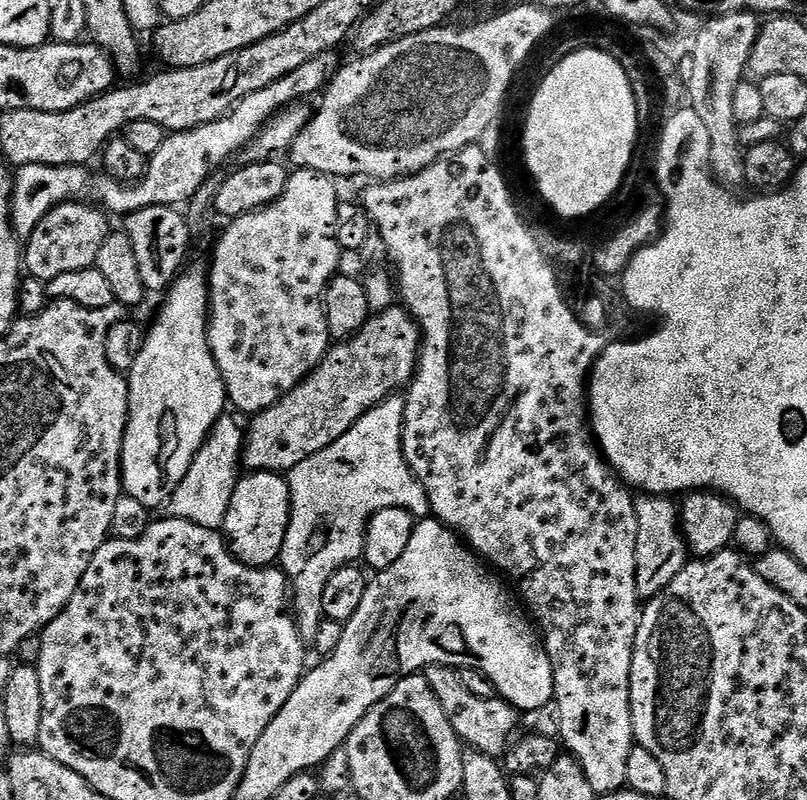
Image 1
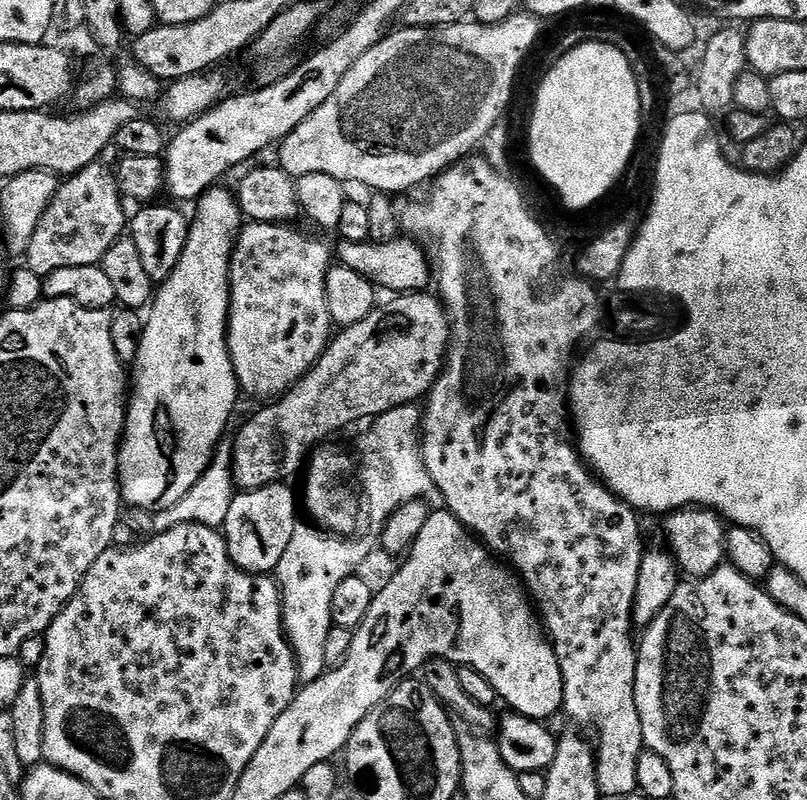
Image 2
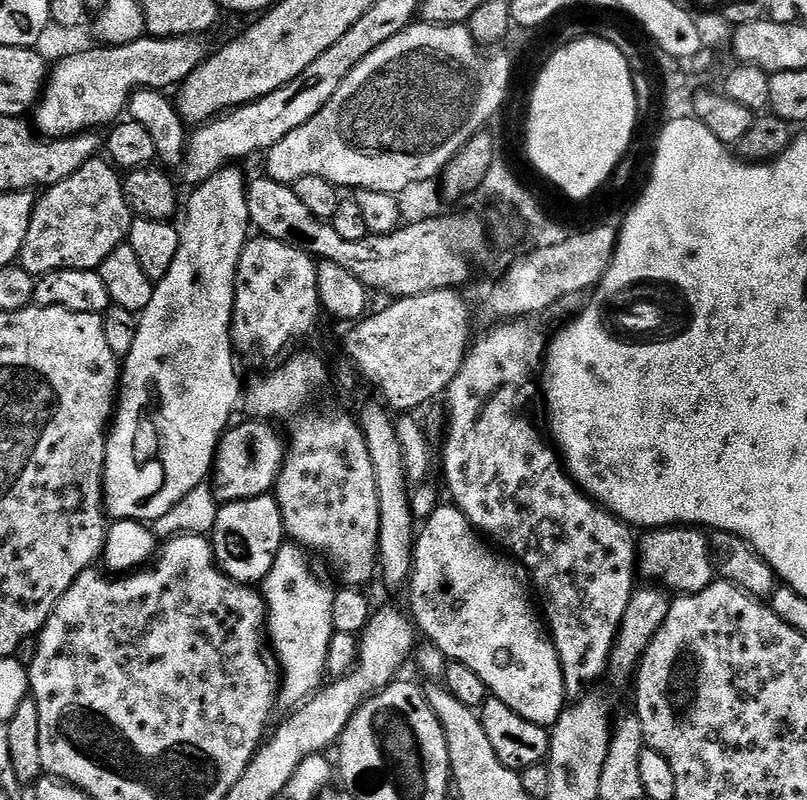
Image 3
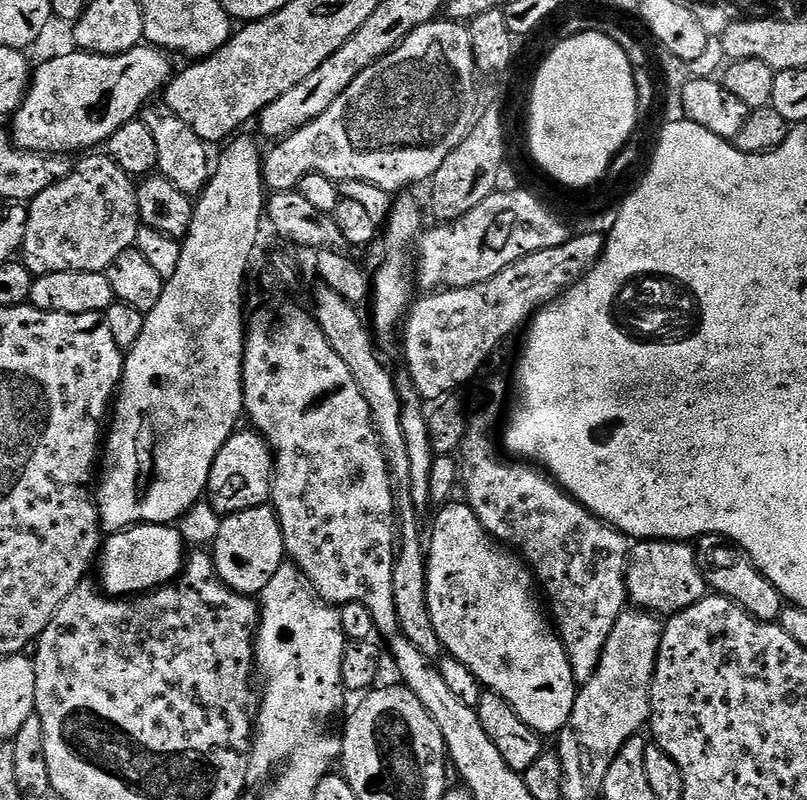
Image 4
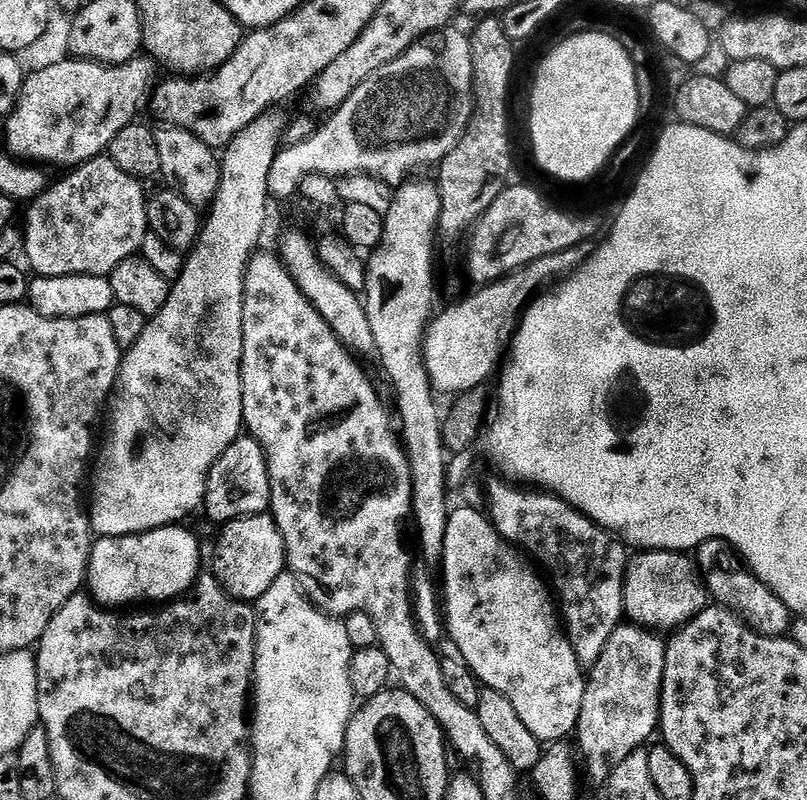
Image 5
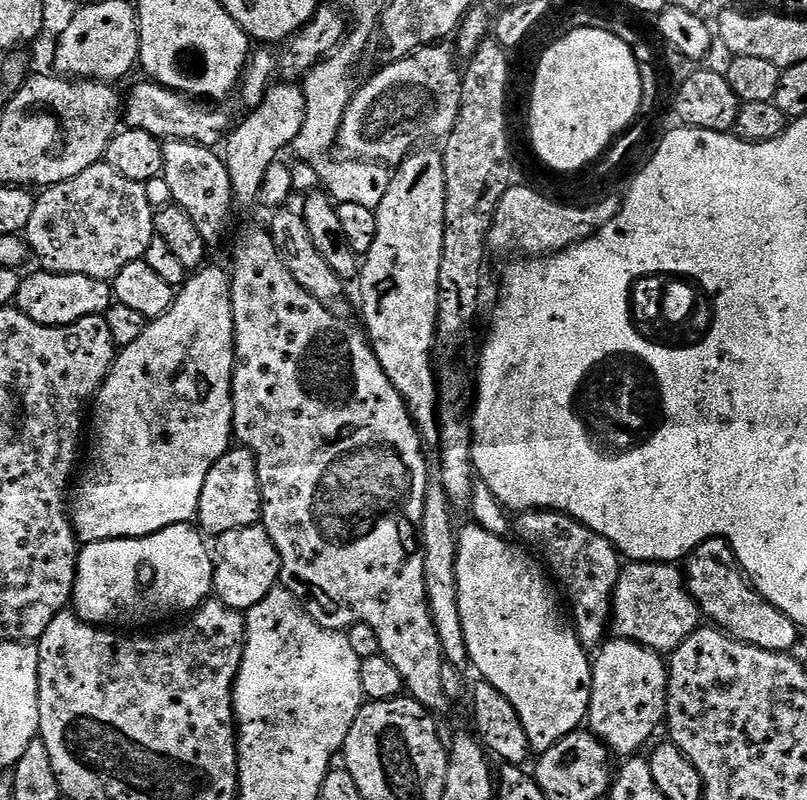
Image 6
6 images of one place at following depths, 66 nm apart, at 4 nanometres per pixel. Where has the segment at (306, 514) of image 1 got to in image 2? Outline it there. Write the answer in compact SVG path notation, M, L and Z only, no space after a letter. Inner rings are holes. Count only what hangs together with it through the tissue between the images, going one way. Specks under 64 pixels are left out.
M403 404L373 419L373 424L358 440L358 472L360 468L360 494L364 503L366 522L376 528L383 527L398 507L414 500L423 500L433 511L444 508L444 495L426 470L422 461L420 441L423 423L421 407ZM315 526L297 527L274 571L284 604L284 634L296 656L296 671L304 682L316 680L326 671L326 636L333 628L330 598L338 582L361 571L368 548L357 538L329 534Z

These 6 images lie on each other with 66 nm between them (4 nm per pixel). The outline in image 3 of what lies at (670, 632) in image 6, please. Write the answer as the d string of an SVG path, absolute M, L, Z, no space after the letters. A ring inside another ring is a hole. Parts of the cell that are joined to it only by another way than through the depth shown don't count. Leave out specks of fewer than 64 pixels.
M673 526L645 531L638 540L638 568L643 575L645 572L652 579L649 581L659 582L665 589L685 596L706 590L718 572L709 537L696 526Z

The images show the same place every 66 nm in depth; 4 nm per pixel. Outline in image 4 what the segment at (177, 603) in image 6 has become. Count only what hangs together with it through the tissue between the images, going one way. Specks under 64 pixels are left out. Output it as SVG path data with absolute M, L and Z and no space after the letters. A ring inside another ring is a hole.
M137 524L135 528L113 532L103 541L98 553L99 583L103 591L112 598L139 596L145 592L155 592L157 588L172 583L183 572L185 563L186 545L180 536L179 527L167 524Z

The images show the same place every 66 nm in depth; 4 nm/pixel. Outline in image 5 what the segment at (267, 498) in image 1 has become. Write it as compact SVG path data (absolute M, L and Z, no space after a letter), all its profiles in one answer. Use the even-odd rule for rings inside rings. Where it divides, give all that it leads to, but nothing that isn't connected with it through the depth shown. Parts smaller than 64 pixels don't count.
M267 513L247 516L223 525L219 532L221 534L214 548L212 574L231 598L245 602L259 600L278 577L283 575L287 565L285 544L275 520Z

